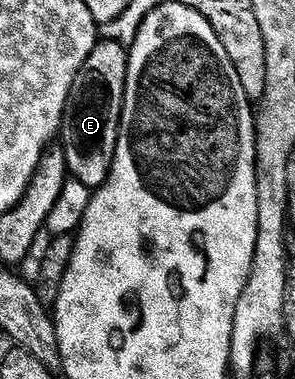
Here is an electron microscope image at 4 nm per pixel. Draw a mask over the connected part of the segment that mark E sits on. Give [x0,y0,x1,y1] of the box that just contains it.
[58,39,128,190]

